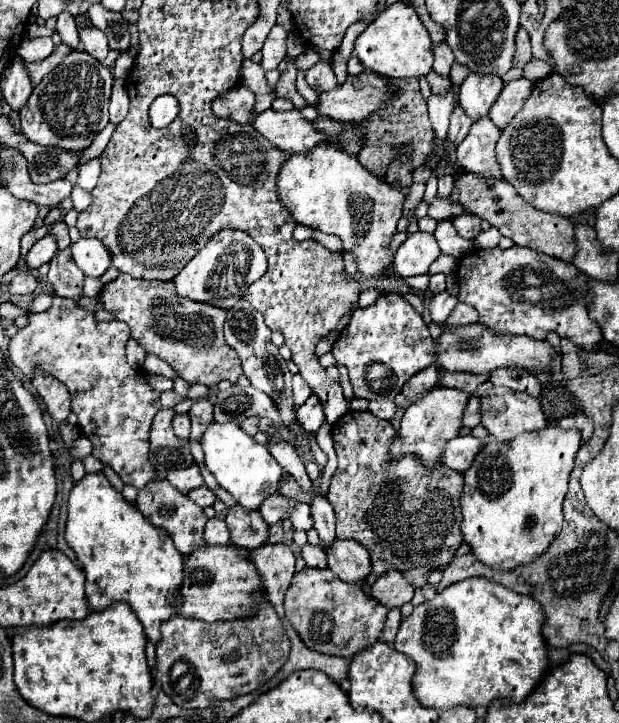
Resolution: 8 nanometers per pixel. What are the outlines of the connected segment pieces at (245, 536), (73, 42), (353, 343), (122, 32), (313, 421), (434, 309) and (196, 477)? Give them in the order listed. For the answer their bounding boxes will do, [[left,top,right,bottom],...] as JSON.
[[225,505,269,549],[55,13,79,51],[331,293,435,401],[87,3,131,51],[297,395,325,431],[429,291,457,325],[167,465,203,495]]

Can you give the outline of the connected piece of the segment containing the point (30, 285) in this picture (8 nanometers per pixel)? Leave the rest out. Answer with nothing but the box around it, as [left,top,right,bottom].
[9,271,37,295]

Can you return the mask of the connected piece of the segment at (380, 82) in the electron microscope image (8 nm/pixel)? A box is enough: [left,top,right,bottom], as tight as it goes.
[317,71,391,123]

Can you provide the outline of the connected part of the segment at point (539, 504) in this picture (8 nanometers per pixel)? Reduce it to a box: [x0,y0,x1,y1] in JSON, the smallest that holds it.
[461,423,579,571]

